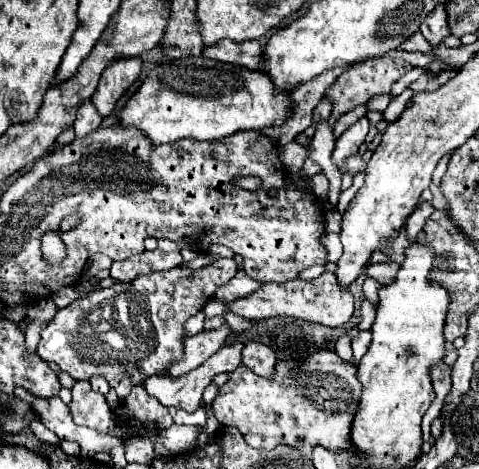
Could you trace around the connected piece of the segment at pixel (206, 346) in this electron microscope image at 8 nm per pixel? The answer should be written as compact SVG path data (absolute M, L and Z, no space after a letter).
M224 323L218 329L210 329L210 331L202 331L194 337L186 337L184 339L184 357L182 361L176 361L174 365L170 365L168 375L170 377L178 377L182 373L188 373L196 367L200 367L210 355L214 355L228 339L230 335L230 327Z

